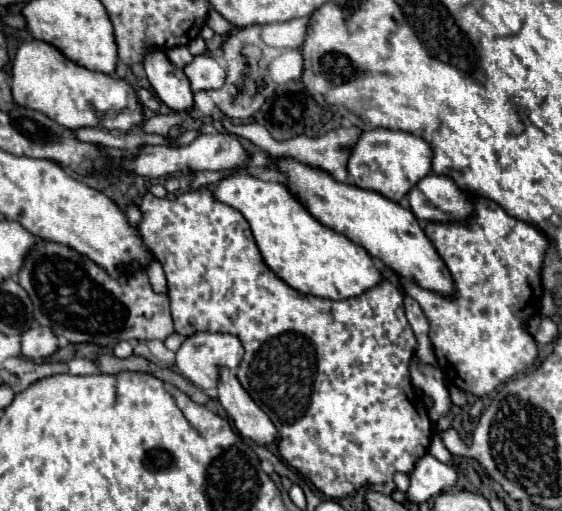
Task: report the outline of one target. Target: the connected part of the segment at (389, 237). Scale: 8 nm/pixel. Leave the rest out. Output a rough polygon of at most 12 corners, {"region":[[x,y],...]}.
{"region":[[292,158],[322,224],[440,296],[452,274],[410,210]]}

